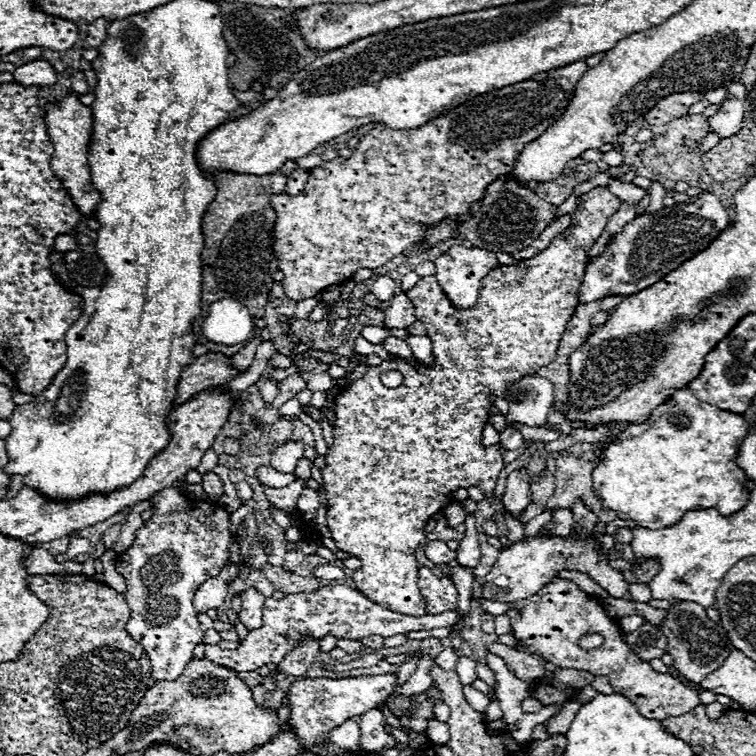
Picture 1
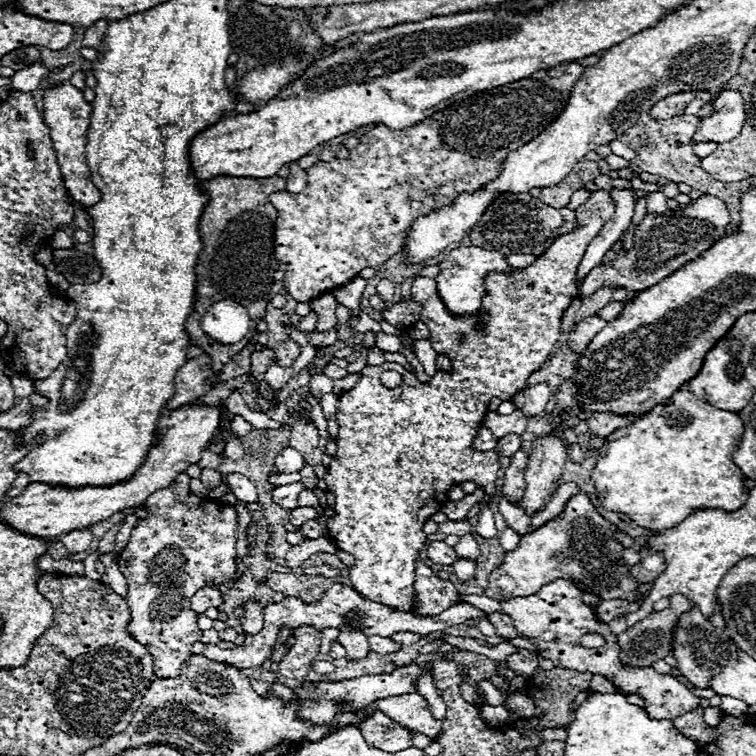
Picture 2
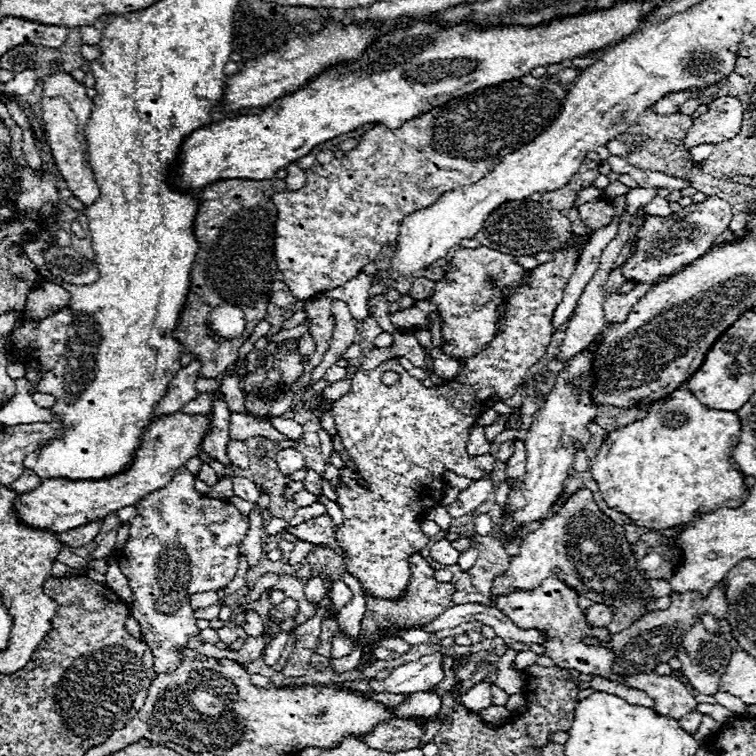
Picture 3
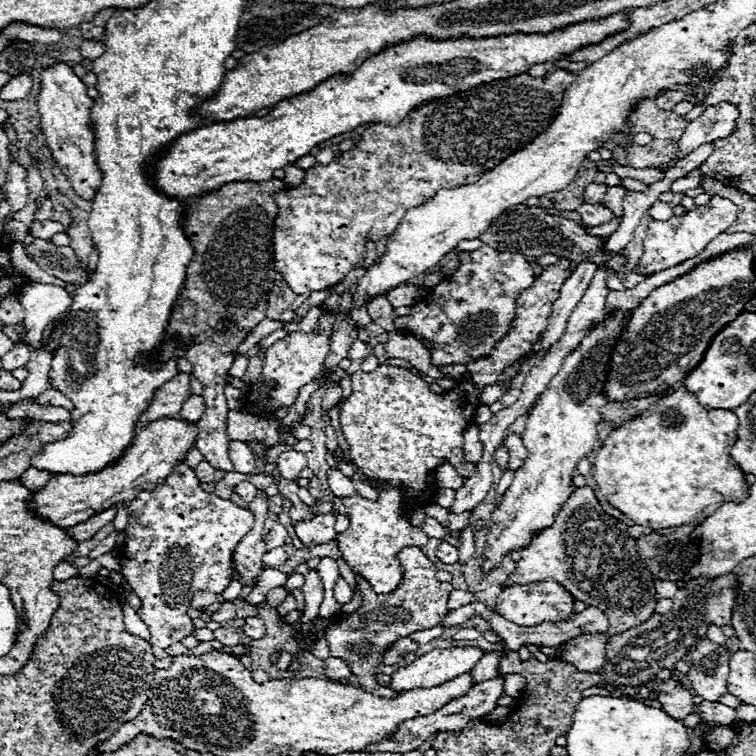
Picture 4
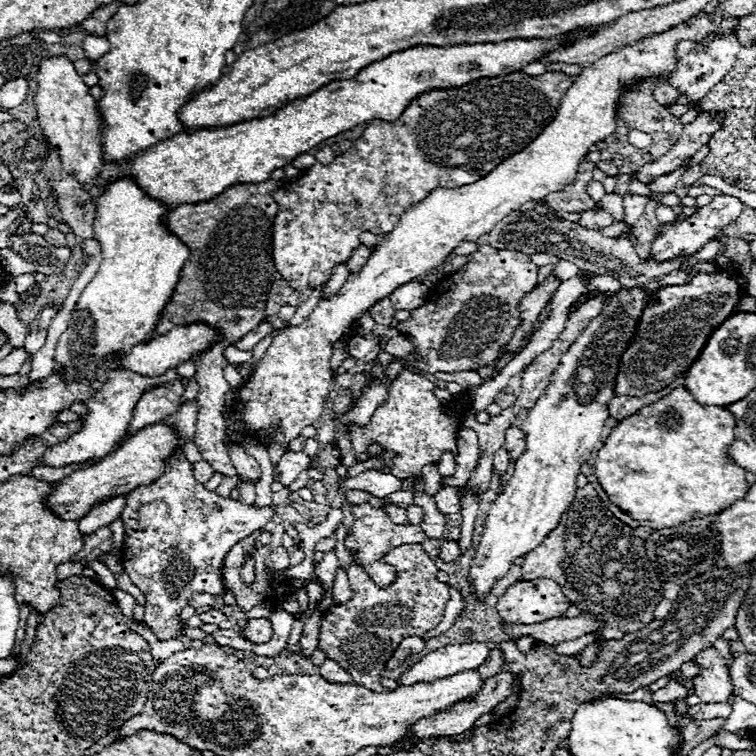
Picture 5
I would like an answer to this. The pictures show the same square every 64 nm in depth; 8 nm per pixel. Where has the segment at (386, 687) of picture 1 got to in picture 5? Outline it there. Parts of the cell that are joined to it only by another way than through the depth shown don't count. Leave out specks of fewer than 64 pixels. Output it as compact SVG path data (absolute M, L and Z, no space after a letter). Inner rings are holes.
M468 642L456 646L444 646L436 652L426 654L420 662L408 668L398 684L410 686L412 682L432 682L436 678L446 678L456 672L474 670L486 662L490 656L490 648L486 642Z

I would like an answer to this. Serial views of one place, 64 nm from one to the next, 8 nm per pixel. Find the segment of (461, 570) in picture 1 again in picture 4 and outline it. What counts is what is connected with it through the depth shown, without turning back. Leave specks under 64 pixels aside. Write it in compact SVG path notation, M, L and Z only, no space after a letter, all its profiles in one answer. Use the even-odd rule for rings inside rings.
M466 522L462 532L460 532L458 552L460 552L460 562L468 562L472 558L472 554L476 552L476 548L474 548L474 532L472 532L470 522Z

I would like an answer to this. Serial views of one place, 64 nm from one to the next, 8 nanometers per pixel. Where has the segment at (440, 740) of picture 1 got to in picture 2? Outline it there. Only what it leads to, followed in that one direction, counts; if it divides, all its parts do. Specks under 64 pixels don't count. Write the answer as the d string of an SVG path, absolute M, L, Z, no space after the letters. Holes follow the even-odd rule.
M418 692L402 694L396 698L374 700L372 706L386 712L392 720L400 722L402 726L410 726L412 730L418 730L432 740L438 738L438 734L440 734L440 720L432 718L432 714L428 712L428 708Z

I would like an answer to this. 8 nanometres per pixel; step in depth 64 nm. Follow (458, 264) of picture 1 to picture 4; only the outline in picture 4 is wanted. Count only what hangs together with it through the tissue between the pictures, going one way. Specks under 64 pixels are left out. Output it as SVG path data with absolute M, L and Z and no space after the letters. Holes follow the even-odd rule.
M482 246L474 252L460 252L458 270L444 278L440 284L444 288L434 287L430 296L412 306L408 316L394 318L396 330L412 332L418 340L442 342L444 350L432 352L432 364L448 366L448 364L470 364L482 356L488 356L494 350L494 344L502 340L516 316L516 298L528 286L534 284L534 270L522 254L506 254L498 252L490 246Z

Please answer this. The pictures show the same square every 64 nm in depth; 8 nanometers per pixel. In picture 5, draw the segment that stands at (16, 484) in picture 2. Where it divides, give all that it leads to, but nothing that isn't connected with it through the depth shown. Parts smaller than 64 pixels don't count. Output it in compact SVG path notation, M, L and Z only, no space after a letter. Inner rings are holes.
M86 462L86 464L70 464L70 466L62 466L62 468L52 468L52 466L36 466L30 476L38 478L38 480L46 480L46 482L58 482L66 476L70 476L72 472L76 470L82 470L86 466L90 466L92 462Z

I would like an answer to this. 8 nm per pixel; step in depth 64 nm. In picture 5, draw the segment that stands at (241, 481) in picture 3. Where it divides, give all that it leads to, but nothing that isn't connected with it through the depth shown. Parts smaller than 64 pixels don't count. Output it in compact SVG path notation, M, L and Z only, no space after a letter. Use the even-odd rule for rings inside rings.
M242 482L242 486L240 486L240 502L242 502L242 504L252 504L254 500L256 500L254 484L250 484L250 482Z

